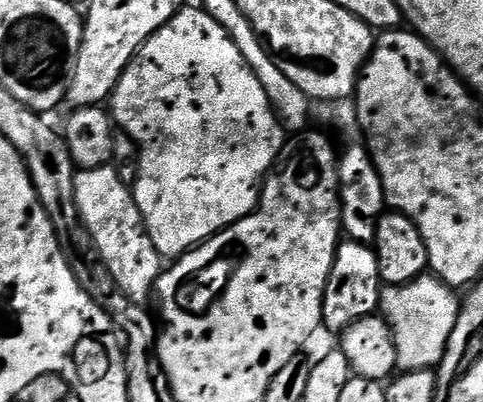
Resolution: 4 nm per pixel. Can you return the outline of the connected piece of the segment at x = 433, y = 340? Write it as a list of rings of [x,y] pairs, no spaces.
[[[423,275],[403,285],[386,285],[383,288],[380,313],[394,333],[399,370],[434,369],[441,365],[448,339],[452,339],[452,327],[456,327],[459,308],[459,294],[433,275]]]

